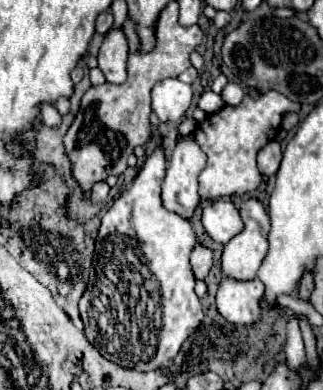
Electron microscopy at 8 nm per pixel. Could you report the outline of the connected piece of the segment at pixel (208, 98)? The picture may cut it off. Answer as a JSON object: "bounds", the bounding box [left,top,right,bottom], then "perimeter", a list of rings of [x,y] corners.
{"bounds":[198,91,224,115],"perimeter":[[[204,91],[200,101],[198,101],[198,107],[204,109],[208,115],[212,115],[212,113],[218,113],[224,107],[224,101],[222,101],[220,95],[216,95],[212,91]]]}

